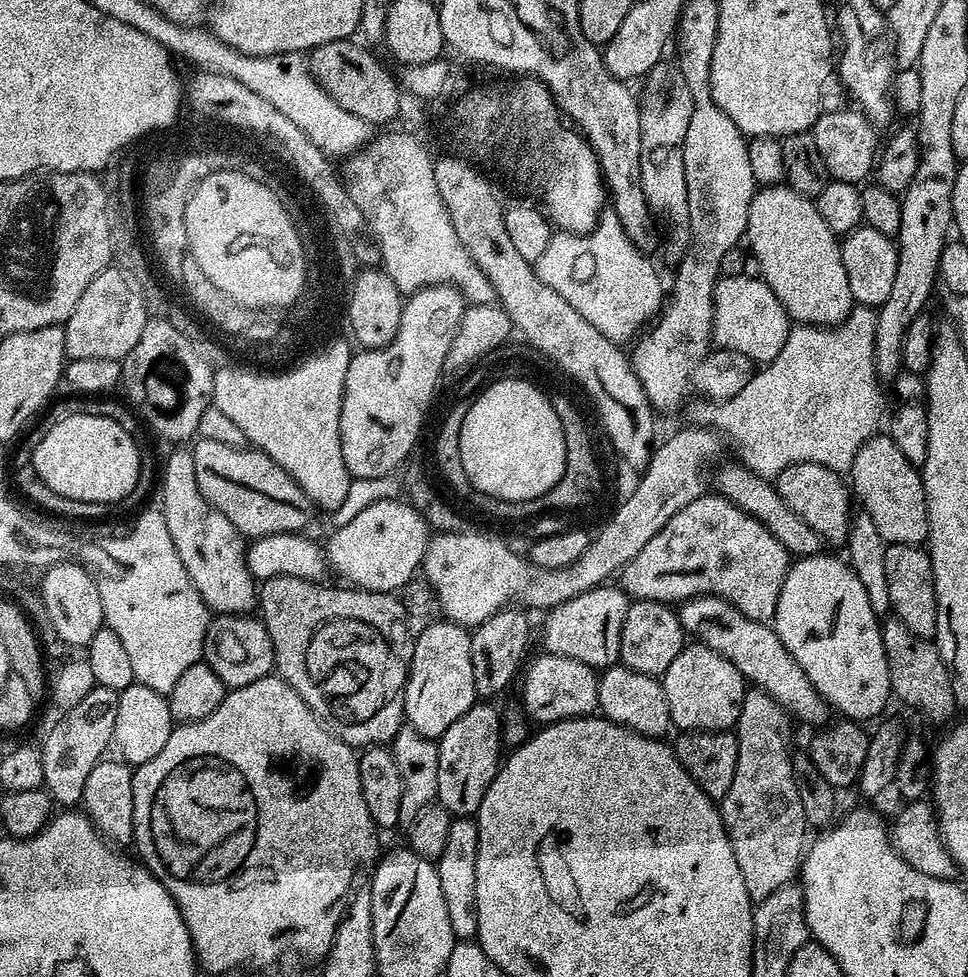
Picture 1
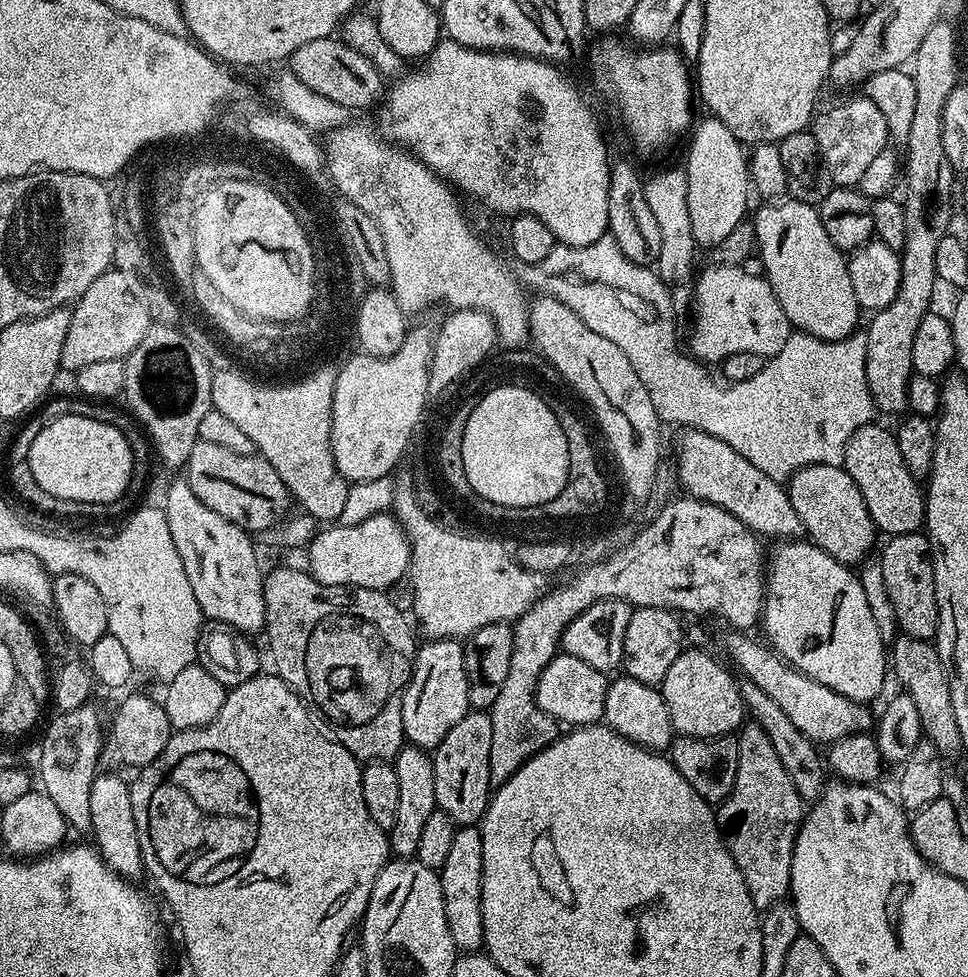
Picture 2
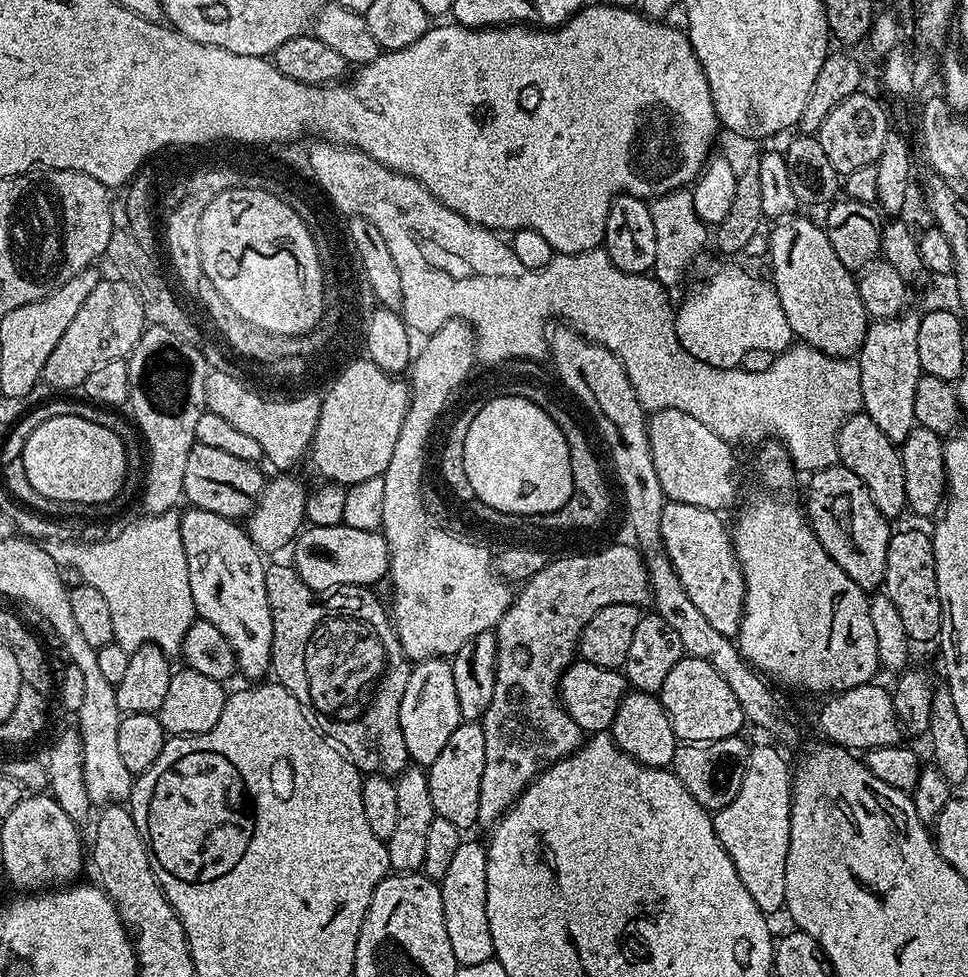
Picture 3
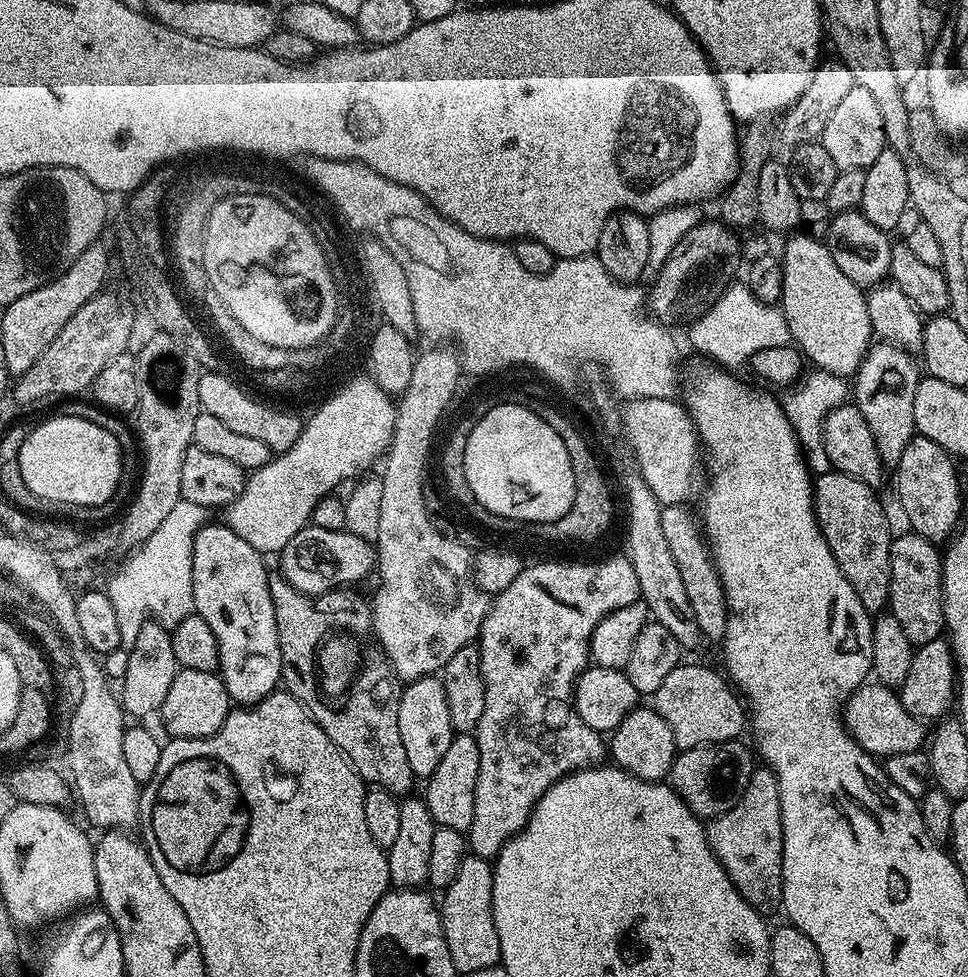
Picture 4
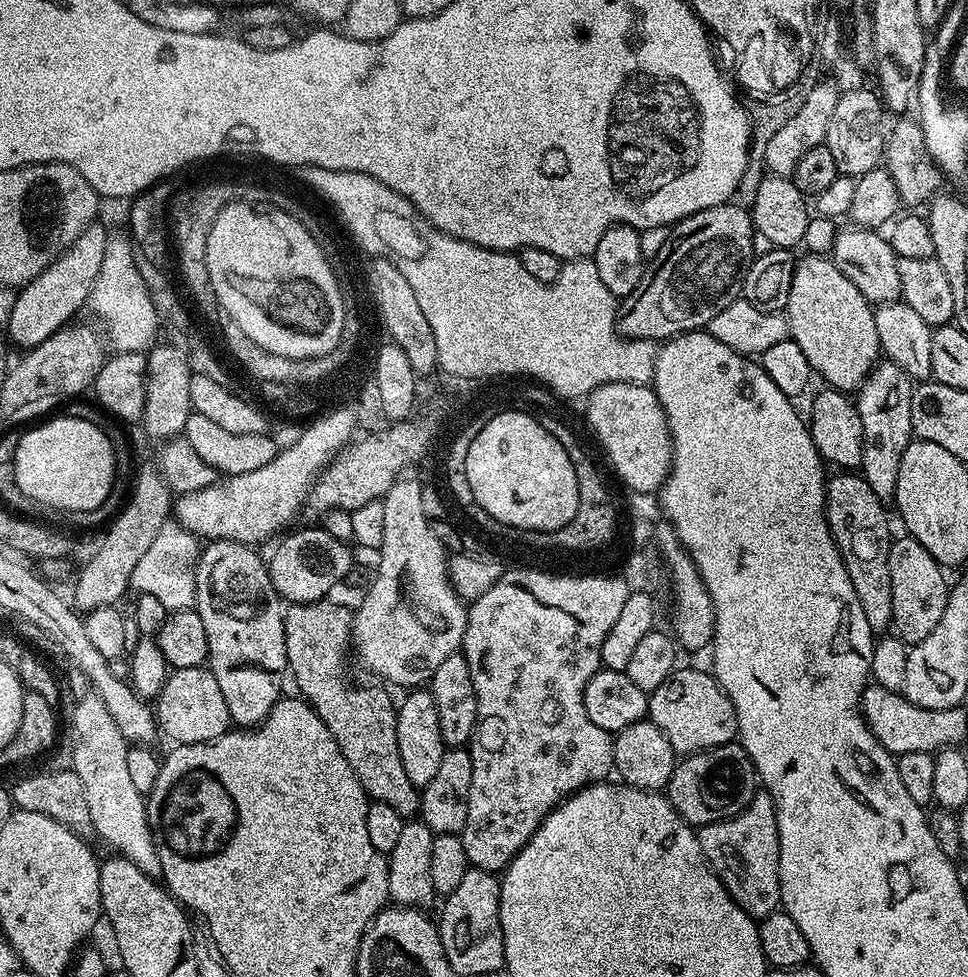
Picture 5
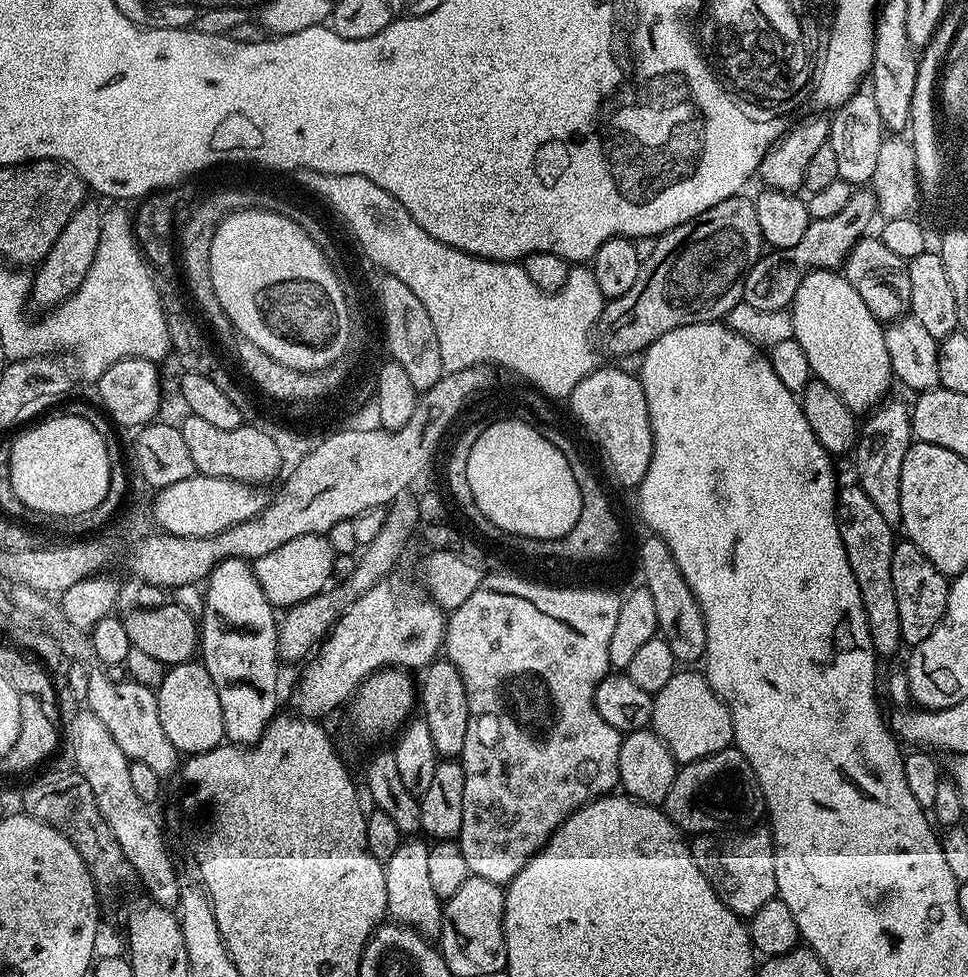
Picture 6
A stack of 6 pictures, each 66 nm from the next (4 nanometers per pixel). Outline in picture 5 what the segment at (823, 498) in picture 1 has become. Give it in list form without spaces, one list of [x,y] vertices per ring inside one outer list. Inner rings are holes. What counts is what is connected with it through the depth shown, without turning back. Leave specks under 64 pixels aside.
[[[836,474],[827,481],[824,490],[824,513],[828,519],[828,529],[840,551],[842,562],[846,566],[846,574],[850,574],[850,582],[854,582],[854,594],[858,594],[858,602],[862,602],[862,614],[866,614],[866,622],[873,634],[884,634],[891,629],[894,614],[894,597],[890,587],[890,546],[894,533],[888,529],[888,516],[884,513],[885,501],[870,490],[860,474]]]

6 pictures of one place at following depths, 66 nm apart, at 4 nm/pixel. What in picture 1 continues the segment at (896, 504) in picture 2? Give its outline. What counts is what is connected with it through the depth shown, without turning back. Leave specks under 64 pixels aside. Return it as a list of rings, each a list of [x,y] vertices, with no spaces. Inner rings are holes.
[[[874,435],[860,447],[852,463],[850,488],[858,504],[860,499],[859,507],[870,516],[887,545],[923,545],[927,541],[928,507],[924,497],[924,477],[917,465],[902,458],[902,450],[894,446],[889,436]]]

